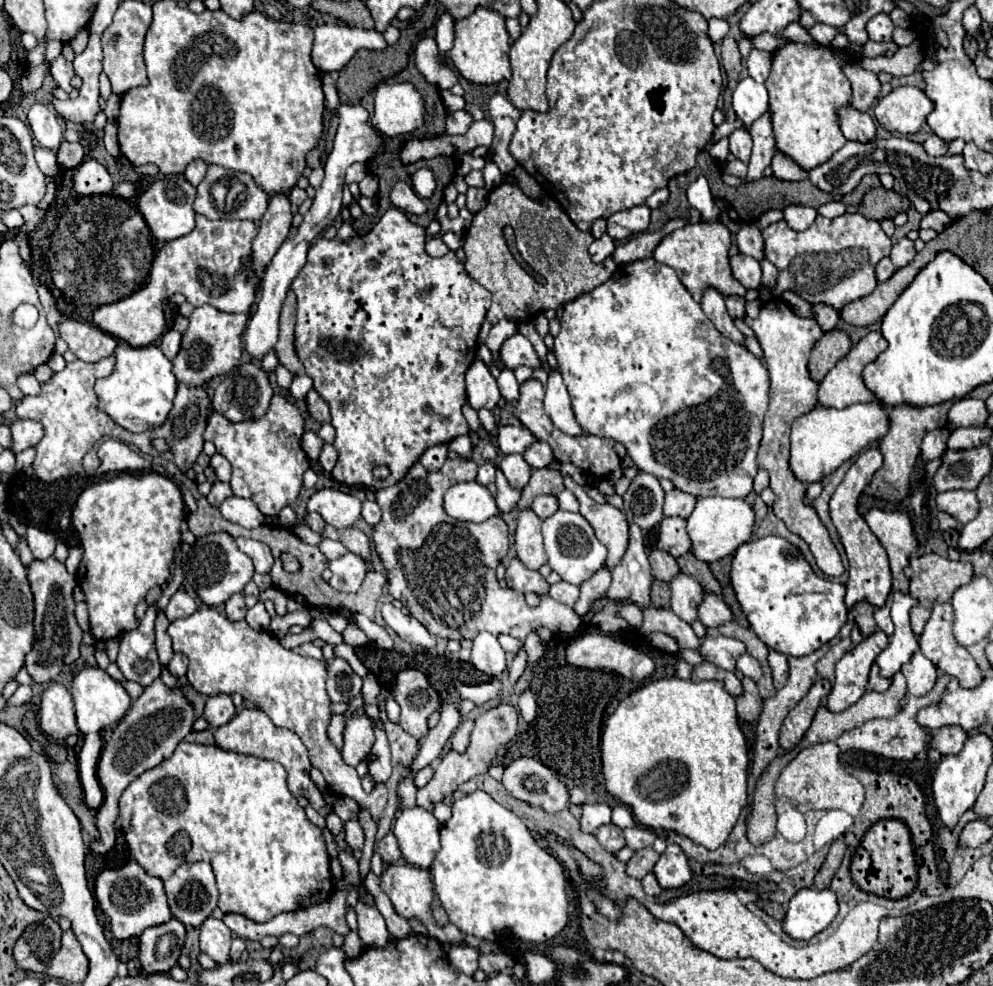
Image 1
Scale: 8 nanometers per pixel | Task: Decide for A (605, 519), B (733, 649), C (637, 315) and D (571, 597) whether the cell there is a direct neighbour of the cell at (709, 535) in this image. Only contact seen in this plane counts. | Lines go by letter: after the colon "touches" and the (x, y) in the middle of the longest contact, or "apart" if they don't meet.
A: apart
B: apart
C: touches (722, 496)
D: apart

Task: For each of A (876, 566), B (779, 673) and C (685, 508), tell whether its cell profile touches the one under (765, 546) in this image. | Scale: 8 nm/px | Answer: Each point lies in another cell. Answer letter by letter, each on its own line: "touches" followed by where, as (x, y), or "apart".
A: touches (843, 598)
B: touches (778, 652)
C: apart

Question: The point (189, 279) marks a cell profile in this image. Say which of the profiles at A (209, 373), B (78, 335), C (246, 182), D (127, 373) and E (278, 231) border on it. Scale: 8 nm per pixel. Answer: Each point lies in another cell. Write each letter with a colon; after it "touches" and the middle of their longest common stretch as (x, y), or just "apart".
A: touches (221, 310)
B: touches (105, 331)
C: touches (224, 218)
D: touches (135, 345)
E: touches (252, 254)

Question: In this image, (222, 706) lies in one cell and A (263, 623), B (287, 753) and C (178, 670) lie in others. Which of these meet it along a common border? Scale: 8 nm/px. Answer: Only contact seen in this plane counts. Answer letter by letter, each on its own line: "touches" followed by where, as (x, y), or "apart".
A: apart
B: touches (225, 724)
C: apart

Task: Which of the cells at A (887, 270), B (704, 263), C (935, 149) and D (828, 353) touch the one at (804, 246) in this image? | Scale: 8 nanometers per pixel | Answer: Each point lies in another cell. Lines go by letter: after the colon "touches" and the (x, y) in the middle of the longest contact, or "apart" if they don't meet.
A: touches (875, 267)
B: apart
C: apart
D: apart

